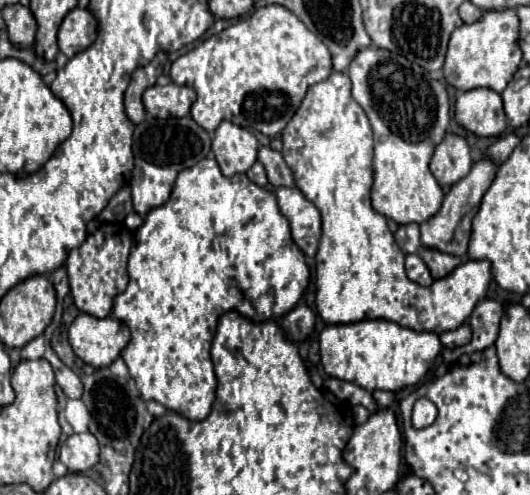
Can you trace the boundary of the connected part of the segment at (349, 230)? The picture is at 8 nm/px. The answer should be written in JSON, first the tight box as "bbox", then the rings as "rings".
{"bbox":[282,72,490,334],"rings":[[[332,72],[326,80],[308,88],[300,108],[282,130],[282,156],[294,174],[296,188],[308,198],[322,214],[322,238],[316,252],[316,308],[326,324],[350,324],[364,318],[384,318],[416,332],[434,330],[436,334],[454,330],[468,320],[478,300],[486,296],[490,284],[490,262],[468,260],[456,266],[444,278],[432,282],[432,286],[420,286],[408,280],[404,272],[404,252],[398,248],[386,218],[378,214],[370,204],[370,188],[374,182],[374,142],[372,128],[364,110],[350,94],[350,78],[346,72]]]}

